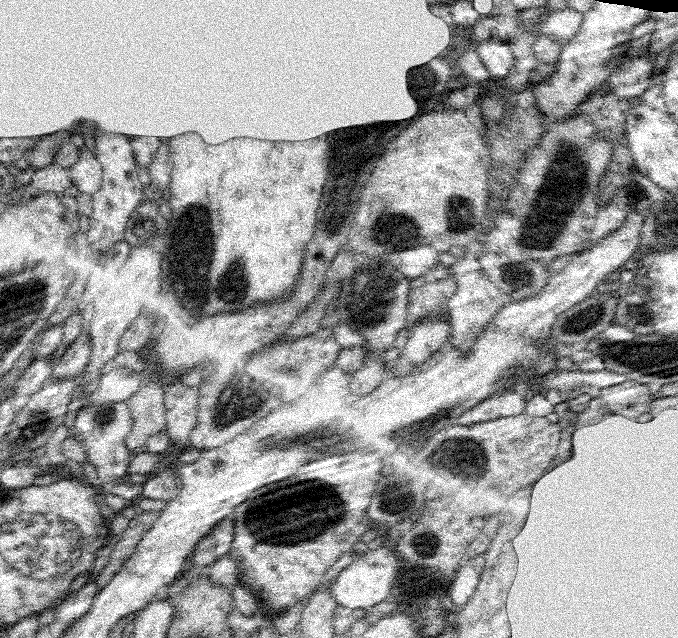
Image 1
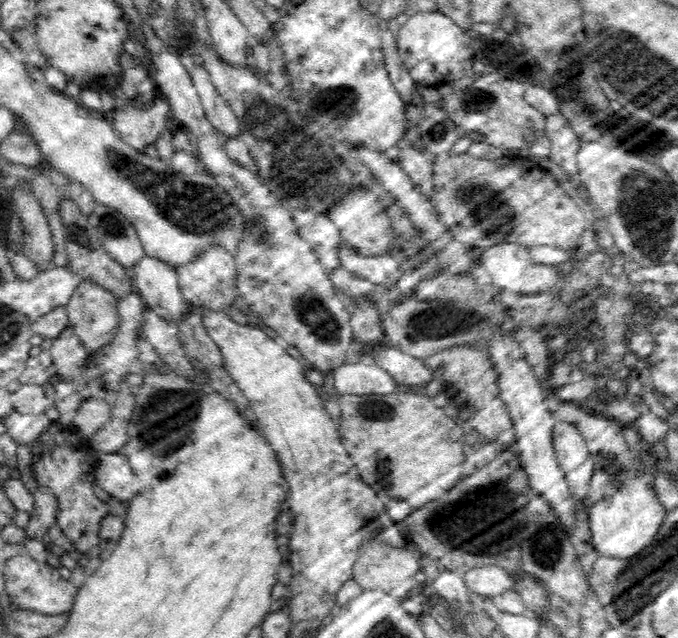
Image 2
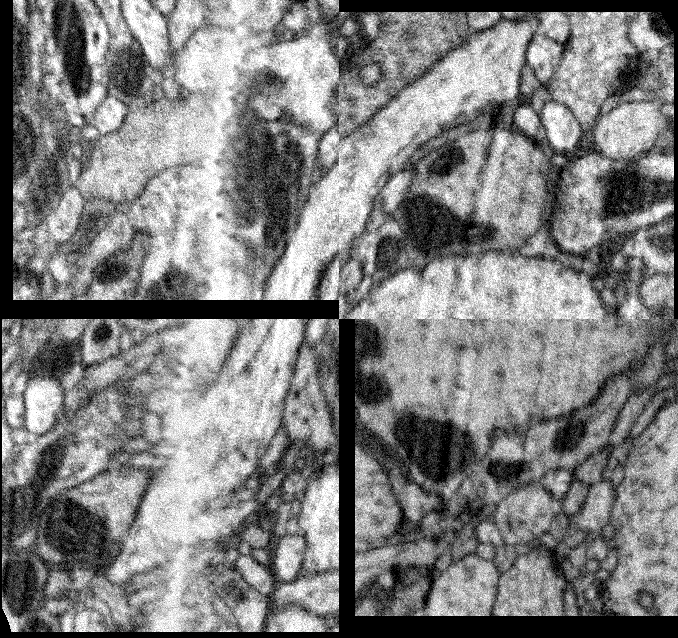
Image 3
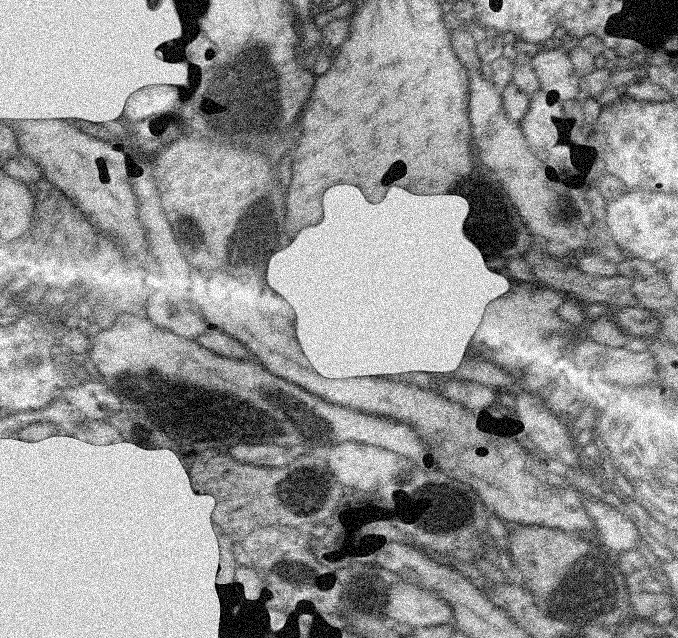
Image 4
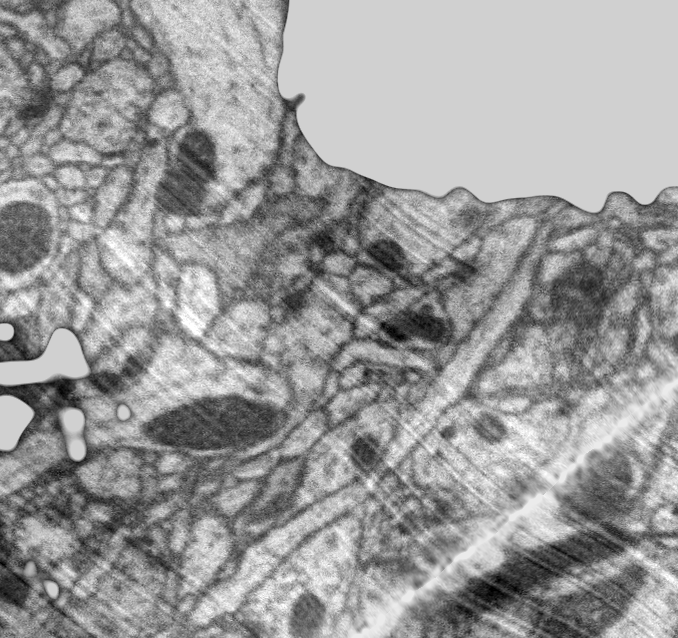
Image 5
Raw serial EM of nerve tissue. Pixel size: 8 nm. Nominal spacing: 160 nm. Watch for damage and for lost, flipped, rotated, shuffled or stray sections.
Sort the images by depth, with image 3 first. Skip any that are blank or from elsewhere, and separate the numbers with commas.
3, 4, 1, 2, 5

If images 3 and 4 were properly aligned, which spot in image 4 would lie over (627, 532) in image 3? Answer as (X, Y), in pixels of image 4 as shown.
(571, 27)

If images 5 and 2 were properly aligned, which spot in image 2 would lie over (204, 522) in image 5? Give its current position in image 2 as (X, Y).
(225, 99)

